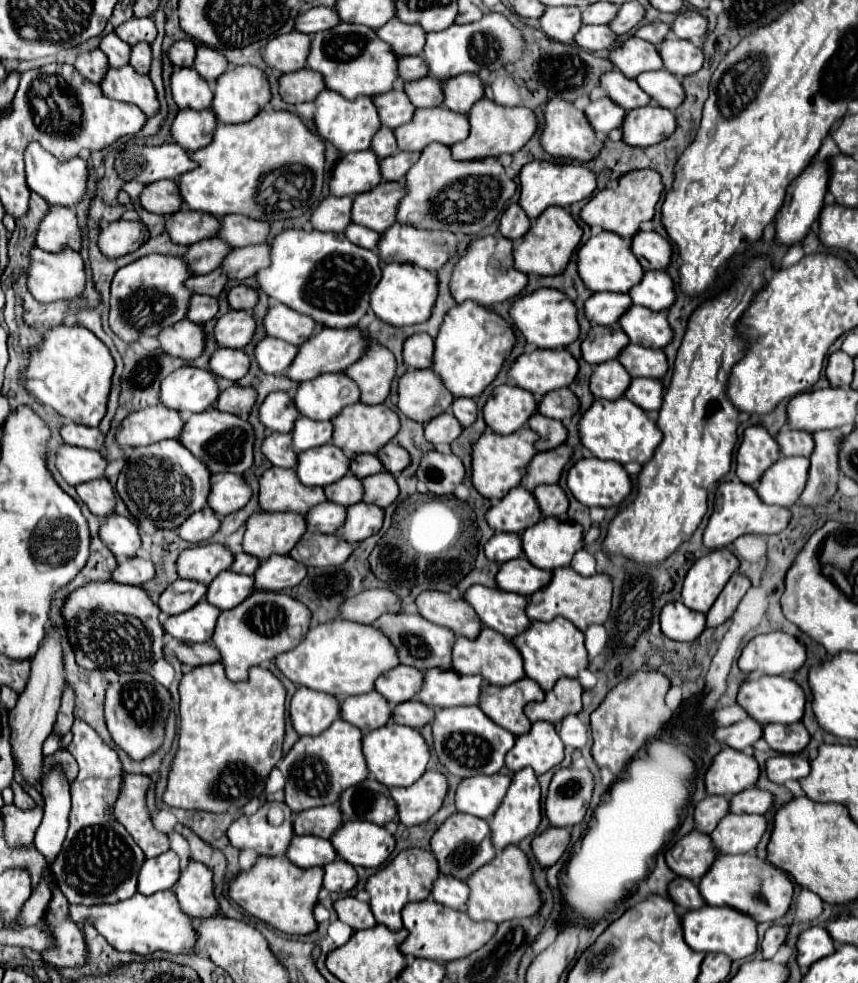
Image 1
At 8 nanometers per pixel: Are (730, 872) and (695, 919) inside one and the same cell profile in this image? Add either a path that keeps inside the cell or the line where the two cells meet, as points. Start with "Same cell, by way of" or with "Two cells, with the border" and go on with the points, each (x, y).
Two cells, with the border (705, 905), (734, 908), (734, 910), (739, 910), (740, 912), (743, 912), (744, 914), (751, 916), (757, 923)

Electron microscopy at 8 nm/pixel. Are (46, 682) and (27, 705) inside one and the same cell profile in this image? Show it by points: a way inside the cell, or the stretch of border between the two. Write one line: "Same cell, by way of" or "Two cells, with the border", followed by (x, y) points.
Same cell, by way of (36, 695)

